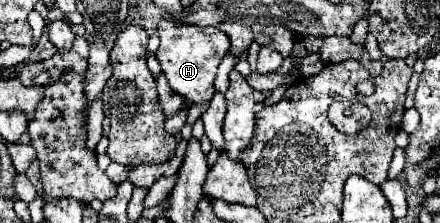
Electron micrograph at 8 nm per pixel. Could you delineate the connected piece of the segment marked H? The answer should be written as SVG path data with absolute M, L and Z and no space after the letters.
M161 20L157 26L161 44L157 60L167 76L169 86L193 104L209 102L215 94L215 74L221 58L229 52L229 38L219 28L197 28L193 24L179 24L177 20Z

